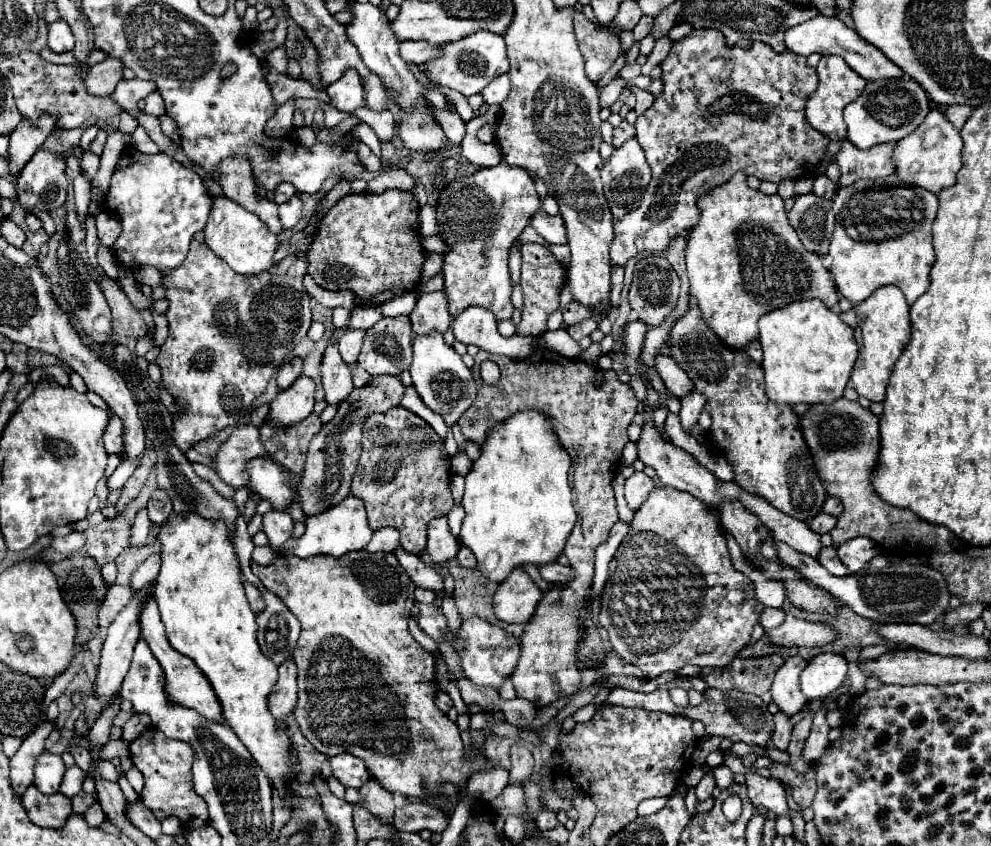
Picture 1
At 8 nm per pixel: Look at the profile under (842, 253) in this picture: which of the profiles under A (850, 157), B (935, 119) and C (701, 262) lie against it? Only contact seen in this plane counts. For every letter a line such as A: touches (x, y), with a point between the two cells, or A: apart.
A: touches (867, 179)
B: touches (914, 185)
C: touches (831, 276)

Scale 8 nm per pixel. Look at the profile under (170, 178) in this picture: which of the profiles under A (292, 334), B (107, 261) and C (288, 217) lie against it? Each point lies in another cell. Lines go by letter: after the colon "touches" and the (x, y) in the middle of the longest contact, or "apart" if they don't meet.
A: touches (183, 260)
B: touches (115, 256)
C: apart

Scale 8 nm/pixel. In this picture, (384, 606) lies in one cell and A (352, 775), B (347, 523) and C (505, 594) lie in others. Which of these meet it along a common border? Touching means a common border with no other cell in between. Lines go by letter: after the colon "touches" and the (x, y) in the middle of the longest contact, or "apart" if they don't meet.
A: touches (356, 756)
B: touches (321, 554)
C: apart

